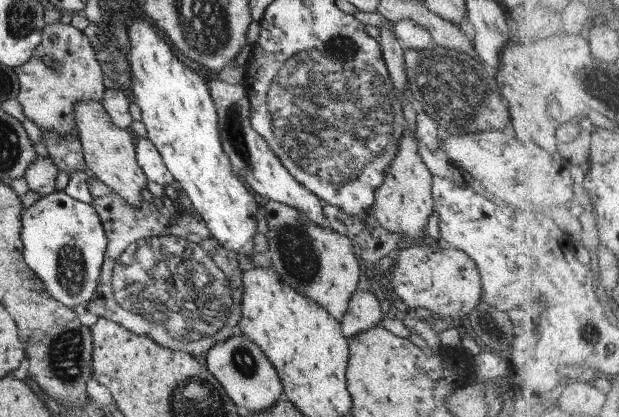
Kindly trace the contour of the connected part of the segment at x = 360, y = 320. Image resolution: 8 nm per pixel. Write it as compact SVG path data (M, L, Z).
M357 289L351 293L347 308L340 320L340 329L348 340L359 331L379 324L381 309L375 295L369 291Z

